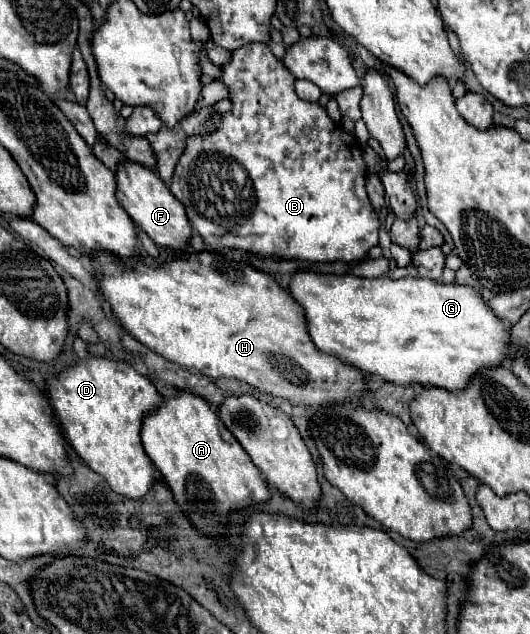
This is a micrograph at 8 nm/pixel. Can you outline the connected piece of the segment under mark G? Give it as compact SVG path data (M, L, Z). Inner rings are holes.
M294 271L288 293L304 309L308 335L318 349L338 357L362 373L376 375L382 381L396 385L420 383L460 391L466 387L470 375L482 367L500 365L508 355L508 329L504 329L504 323L490 311L484 299L464 285L444 285L420 277L392 279L384 275L362 279L354 275L342 277L316 271Z

